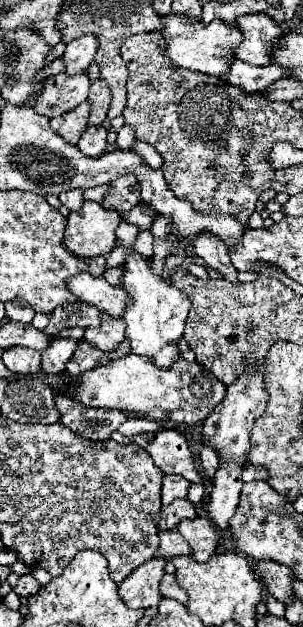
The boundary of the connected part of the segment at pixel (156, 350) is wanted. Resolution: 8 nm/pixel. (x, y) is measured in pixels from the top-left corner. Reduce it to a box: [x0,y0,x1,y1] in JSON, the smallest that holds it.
[117,220,191,370]

